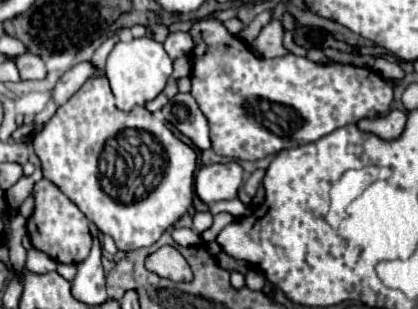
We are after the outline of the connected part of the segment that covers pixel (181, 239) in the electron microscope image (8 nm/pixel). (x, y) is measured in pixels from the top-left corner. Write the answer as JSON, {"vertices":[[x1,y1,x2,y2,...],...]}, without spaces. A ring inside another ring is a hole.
{"vertices":[[173,229,173,239,177,245,181,247,191,247,191,245,199,245,201,237,193,231,193,229]]}

